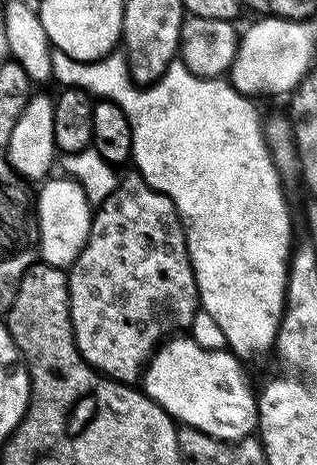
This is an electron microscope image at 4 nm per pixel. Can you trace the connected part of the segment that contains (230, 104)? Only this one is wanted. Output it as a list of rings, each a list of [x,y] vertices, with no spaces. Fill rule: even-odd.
[[[53,50],[52,78],[57,84],[60,82],[61,88],[77,87],[88,92],[97,100],[110,100],[114,105],[118,105],[118,109],[122,109],[122,113],[126,113],[132,130],[131,162],[136,163],[135,170],[155,191],[170,197],[170,201],[174,201],[176,207],[183,208],[185,206],[184,199],[192,206],[189,211],[186,211],[183,224],[184,236],[188,242],[188,252],[192,262],[192,271],[196,275],[196,288],[200,294],[200,307],[206,313],[210,313],[210,317],[214,317],[214,321],[218,321],[218,329],[222,329],[228,342],[227,350],[231,351],[233,355],[245,357],[244,355],[260,355],[263,351],[271,352],[276,346],[276,330],[279,329],[280,319],[284,316],[284,297],[288,289],[287,266],[292,257],[294,242],[292,243],[292,211],[288,208],[287,197],[284,196],[285,184],[275,174],[272,176],[264,172],[266,169],[269,170],[272,154],[264,140],[262,114],[260,115],[259,109],[252,104],[255,102],[247,95],[240,95],[223,78],[203,79],[190,73],[190,69],[186,69],[186,65],[179,61],[171,63],[164,76],[157,83],[149,83],[147,86],[141,85],[133,79],[132,71],[128,67],[128,56],[124,53],[105,55],[104,58],[97,59],[95,63],[83,63],[66,53]]]

